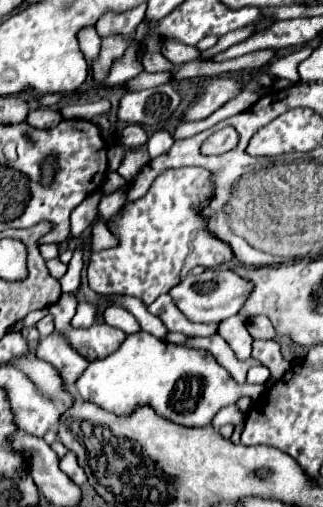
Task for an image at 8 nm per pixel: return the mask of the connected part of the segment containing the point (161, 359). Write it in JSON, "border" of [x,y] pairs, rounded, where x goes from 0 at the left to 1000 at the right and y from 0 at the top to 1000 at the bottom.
{"border":[[[461,655],[399,659],[375,686],[344,702],[313,710],[288,710],[263,734],[232,753],[251,789],[288,793],[350,817],[406,817],[430,801],[467,801],[492,821],[560,836],[560,840],[647,840],[659,821],[709,797],[734,793],[734,753],[709,742],[709,734],[672,718],[659,698],[635,690],[591,690],[554,679],[529,679],[467,663]]]}

